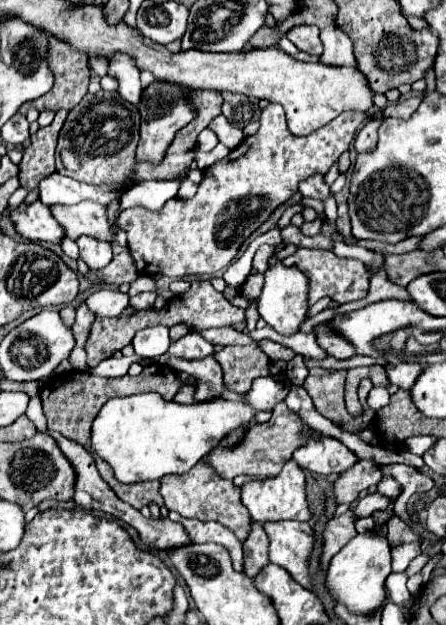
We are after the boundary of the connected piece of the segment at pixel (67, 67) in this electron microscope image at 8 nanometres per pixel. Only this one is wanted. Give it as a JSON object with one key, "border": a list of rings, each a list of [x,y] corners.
{"border":[[[50,37],[50,53],[48,61],[52,63],[52,71],[56,75],[56,83],[48,95],[26,103],[20,109],[20,115],[26,115],[28,107],[36,107],[40,111],[58,111],[58,109],[74,109],[88,91],[88,55],[82,51],[74,51],[66,41],[58,37]]]}

